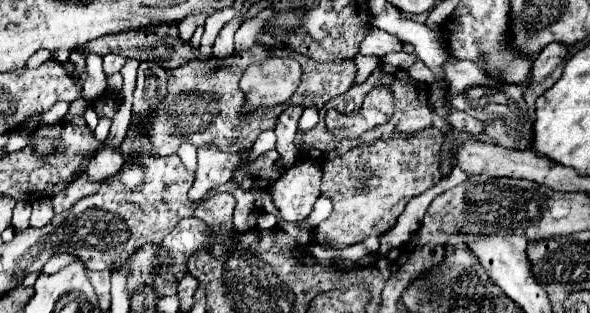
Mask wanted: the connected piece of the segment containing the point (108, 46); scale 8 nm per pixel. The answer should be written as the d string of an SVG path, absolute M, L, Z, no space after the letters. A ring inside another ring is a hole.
M160 24L160 28L144 28L144 32L120 32L120 34L104 36L98 42L88 44L86 48L90 48L92 52L100 52L100 54L116 52L116 54L122 54L126 58L136 58L140 62L142 60L152 60L152 62L162 64L168 70L182 66L188 58L192 58L200 52L200 48L194 48L190 44L190 40L180 38L180 32L178 32L176 24Z

